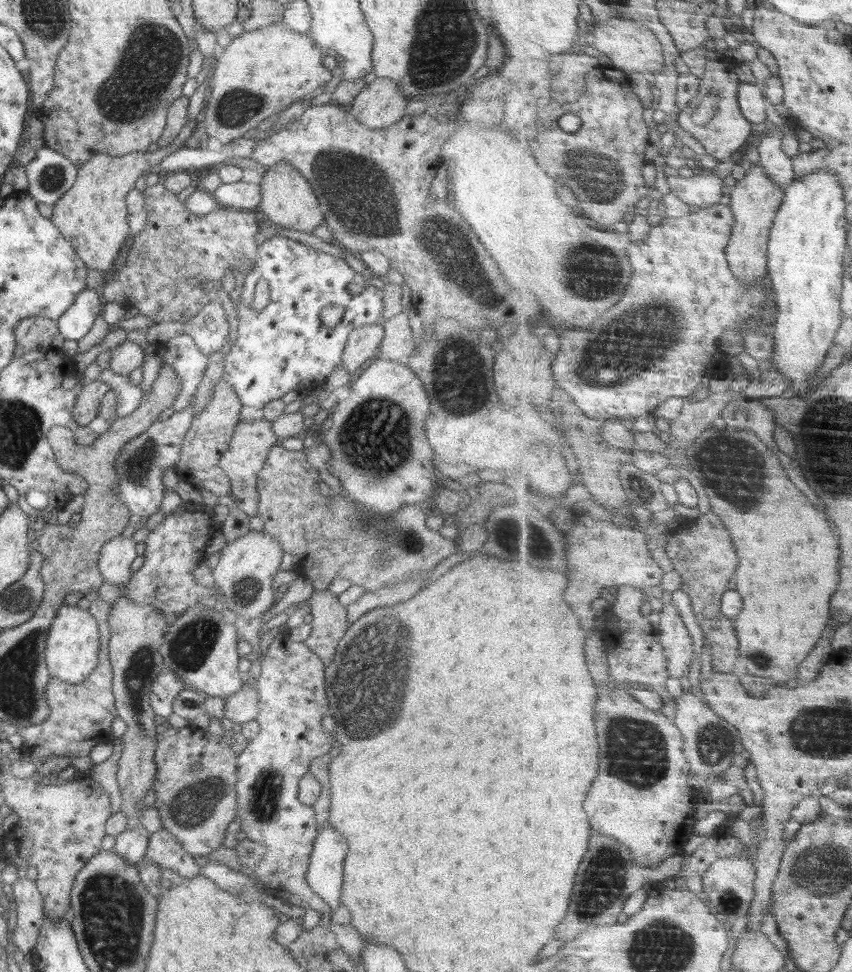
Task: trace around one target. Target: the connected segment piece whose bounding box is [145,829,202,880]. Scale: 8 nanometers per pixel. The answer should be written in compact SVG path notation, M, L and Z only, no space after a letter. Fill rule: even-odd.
M166 829L149 834L147 853L145 854L160 870L173 870L179 879L190 880L201 875L202 863L182 848L177 838Z

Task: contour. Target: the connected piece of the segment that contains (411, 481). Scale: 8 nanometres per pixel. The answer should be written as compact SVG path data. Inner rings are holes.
M379 356L358 378L352 379L348 400L337 402L330 411L328 423L315 430L320 441L330 449L330 473L342 480L344 494L356 504L366 506L374 518L386 518L405 504L420 505L428 498L434 499L434 489L441 481L436 464L432 464L432 448L424 436L424 418L428 412L430 400L418 376L399 362ZM384 424L388 424L388 432L380 432Z

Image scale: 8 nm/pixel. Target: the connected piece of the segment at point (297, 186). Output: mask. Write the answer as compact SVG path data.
M284 161L267 167L259 183L261 187L260 216L261 219L277 227L312 233L325 222L309 182L290 163Z

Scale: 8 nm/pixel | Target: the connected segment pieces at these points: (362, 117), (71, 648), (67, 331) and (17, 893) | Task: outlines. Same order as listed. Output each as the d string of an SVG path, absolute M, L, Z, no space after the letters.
M376 77L361 88L347 108L364 126L381 129L406 115L406 104L406 96L391 78Z
M62 603L50 625L45 644L44 656L51 676L70 684L78 684L96 668L98 653L97 620L89 613L89 609Z
M82 290L74 304L58 318L57 326L64 340L82 340L103 311L103 305L101 292Z
M27 876L19 877L7 889L15 898L12 901L12 910L16 913L17 922L12 936L13 943L26 956L29 956L36 946L43 923L43 898L35 882Z

